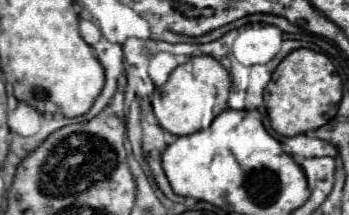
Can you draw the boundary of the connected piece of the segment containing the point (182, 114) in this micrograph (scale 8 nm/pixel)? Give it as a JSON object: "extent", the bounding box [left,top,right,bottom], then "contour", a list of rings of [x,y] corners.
{"extent":[150,55,230,135],"contour":[[[210,55],[190,57],[184,65],[178,65],[166,85],[160,85],[150,95],[154,115],[158,123],[172,135],[190,135],[206,129],[214,117],[228,109],[228,93],[230,93],[230,75],[228,71]]]}

